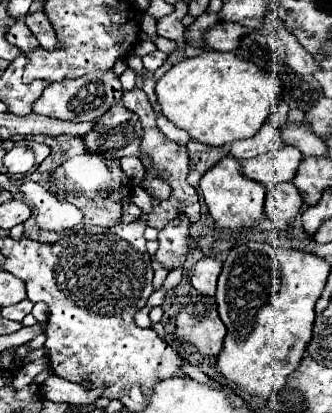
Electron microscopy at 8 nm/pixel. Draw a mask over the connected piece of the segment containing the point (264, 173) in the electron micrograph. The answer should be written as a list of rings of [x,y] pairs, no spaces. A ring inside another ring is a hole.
[[[285,144],[277,152],[269,152],[251,160],[243,160],[241,174],[271,188],[271,186],[277,186],[279,182],[291,182],[295,178],[301,156],[303,154],[295,146]]]

